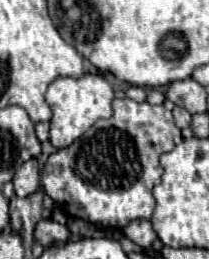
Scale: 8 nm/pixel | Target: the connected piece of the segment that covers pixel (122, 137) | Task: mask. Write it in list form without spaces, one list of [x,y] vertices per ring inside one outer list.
[[[130,98],[112,102],[114,114],[108,120],[98,120],[82,138],[78,138],[72,146],[56,150],[50,154],[42,168],[42,188],[54,200],[58,208],[64,210],[66,216],[88,220],[98,228],[122,230],[128,222],[138,218],[150,218],[154,210],[152,188],[162,176],[160,154],[172,150],[176,146],[174,136],[182,136],[180,128],[174,124],[172,112],[164,106],[150,106],[148,102],[134,102]]]

